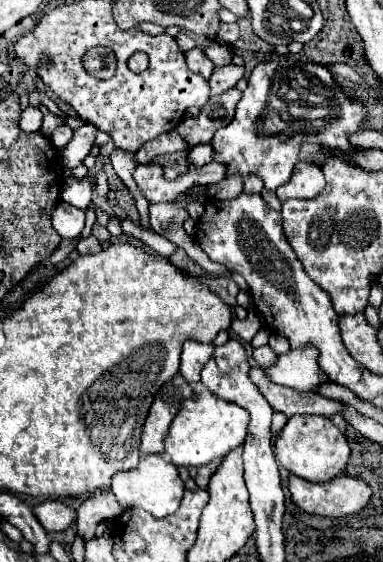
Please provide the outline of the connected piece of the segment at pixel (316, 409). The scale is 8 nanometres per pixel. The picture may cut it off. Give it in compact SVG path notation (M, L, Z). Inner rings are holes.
M260 366L250 368L250 380L258 386L260 394L268 400L272 410L284 414L286 418L290 418L294 414L334 416L334 414L344 412L344 404L340 400L324 398L314 392L296 392L292 388L284 388L280 384L270 382Z

